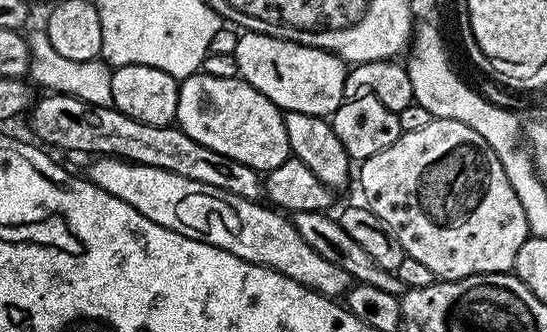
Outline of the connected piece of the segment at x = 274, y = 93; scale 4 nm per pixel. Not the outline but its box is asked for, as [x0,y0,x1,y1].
[233,31,348,118]

